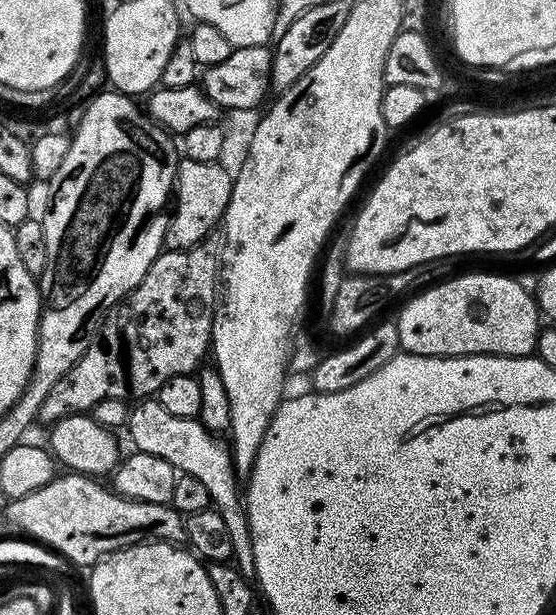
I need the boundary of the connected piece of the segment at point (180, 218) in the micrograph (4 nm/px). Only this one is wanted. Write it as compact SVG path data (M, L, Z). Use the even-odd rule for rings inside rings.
M183 158L178 164L172 192L172 214L166 220L167 251L188 251L207 242L210 230L226 218L228 201L232 197L234 175L222 168L221 162L192 161Z

